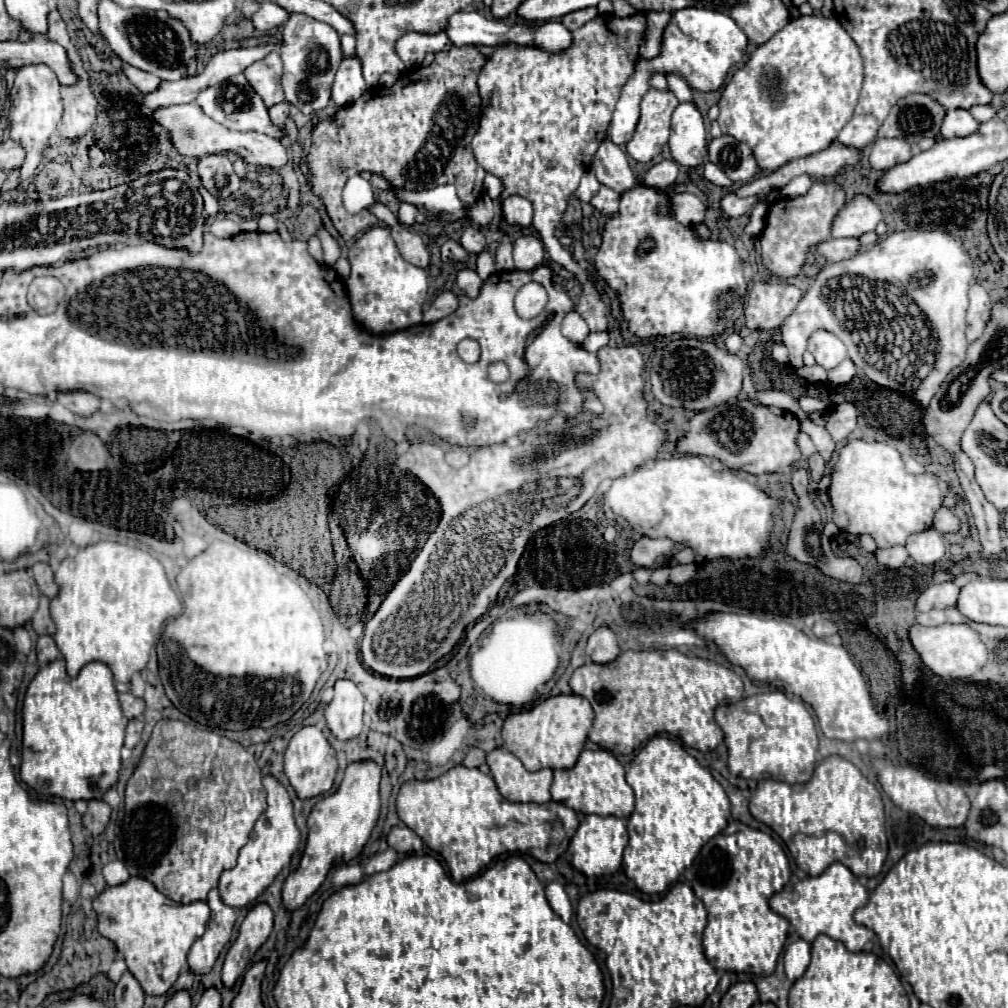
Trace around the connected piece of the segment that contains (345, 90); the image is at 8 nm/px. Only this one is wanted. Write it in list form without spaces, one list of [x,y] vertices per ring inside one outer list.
[[[343,58],[343,64],[339,66],[339,72],[335,74],[333,82],[333,100],[339,106],[353,104],[363,92],[367,90],[363,74],[361,74],[361,62],[359,58]]]

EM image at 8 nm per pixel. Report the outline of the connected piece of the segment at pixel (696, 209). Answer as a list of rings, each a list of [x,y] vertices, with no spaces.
[[[665,194],[669,198],[669,202],[673,204],[673,216],[677,222],[685,224],[685,226],[695,226],[699,222],[703,222],[705,218],[705,204],[701,204],[701,200],[693,194]]]

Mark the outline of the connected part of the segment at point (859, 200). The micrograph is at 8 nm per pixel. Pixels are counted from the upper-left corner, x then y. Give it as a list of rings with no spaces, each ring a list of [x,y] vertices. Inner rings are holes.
[[[855,196],[835,218],[833,222],[833,238],[859,238],[883,220],[877,204],[867,196]]]

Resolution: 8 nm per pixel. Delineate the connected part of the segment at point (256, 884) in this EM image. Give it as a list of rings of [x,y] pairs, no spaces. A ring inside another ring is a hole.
[[[265,776],[263,784],[267,790],[269,806],[255,822],[249,842],[241,848],[237,866],[223,872],[221,882],[219,882],[219,894],[221,894],[223,904],[227,904],[235,910],[245,908],[247,904],[257,900],[271,886],[271,882],[277,878],[277,874],[291,864],[293,856],[299,850],[299,830],[293,820],[293,806],[291,806],[287,790],[273,776]]]

